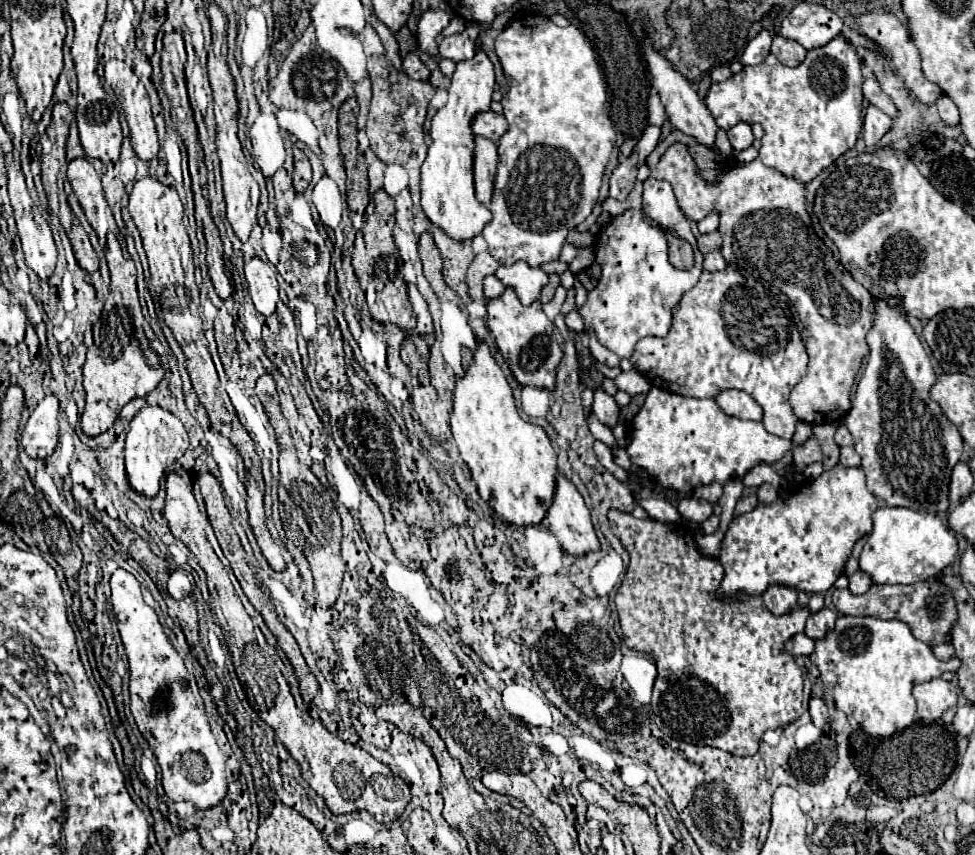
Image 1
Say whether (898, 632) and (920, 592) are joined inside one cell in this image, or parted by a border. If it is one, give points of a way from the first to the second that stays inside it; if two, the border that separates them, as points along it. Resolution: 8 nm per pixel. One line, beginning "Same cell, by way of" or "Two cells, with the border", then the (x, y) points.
Two cells, with the border (839, 615), (898, 619), (909, 626), (911, 633), (917, 639), (920, 639), (930, 647), (933, 655), (939, 661), (950, 661), (956, 658)

